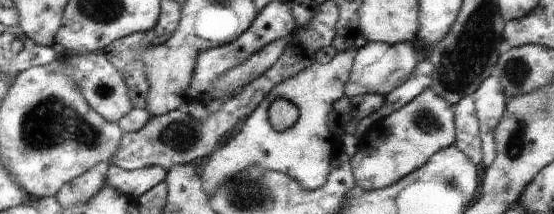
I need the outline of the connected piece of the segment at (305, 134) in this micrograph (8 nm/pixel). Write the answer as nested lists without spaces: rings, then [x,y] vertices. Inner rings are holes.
[[[352,47],[342,51],[326,64],[314,63],[312,67],[300,71],[298,75],[276,85],[261,106],[245,120],[245,125],[228,143],[218,147],[202,171],[205,193],[214,191],[214,185],[228,181],[232,175],[244,171],[252,165],[262,165],[264,169],[291,175],[294,180],[310,191],[325,186],[330,173],[330,155],[334,143],[332,131],[328,129],[328,111],[336,101],[344,97],[344,91],[352,74],[354,55],[358,49]],[[277,98],[288,99],[299,112],[298,121],[293,127],[278,132],[270,125],[268,109]]]

